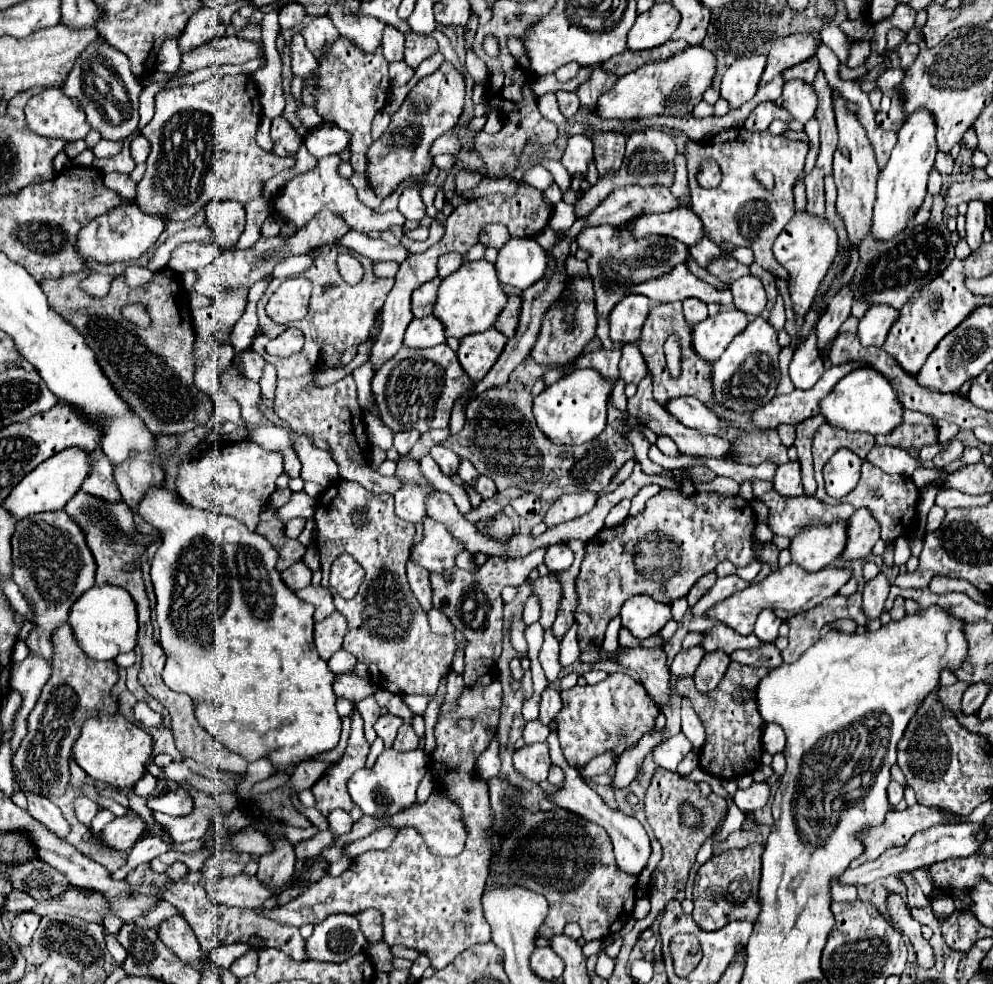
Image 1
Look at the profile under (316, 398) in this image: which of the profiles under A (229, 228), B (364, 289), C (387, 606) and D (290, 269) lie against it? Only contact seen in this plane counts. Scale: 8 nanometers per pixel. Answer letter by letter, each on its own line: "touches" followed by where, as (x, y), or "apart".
A: apart
B: touches (289, 377)
C: touches (365, 487)
D: apart

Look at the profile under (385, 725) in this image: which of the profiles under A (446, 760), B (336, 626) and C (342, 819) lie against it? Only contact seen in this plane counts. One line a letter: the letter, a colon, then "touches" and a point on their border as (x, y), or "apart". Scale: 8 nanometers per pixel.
A: apart
B: apart
C: apart

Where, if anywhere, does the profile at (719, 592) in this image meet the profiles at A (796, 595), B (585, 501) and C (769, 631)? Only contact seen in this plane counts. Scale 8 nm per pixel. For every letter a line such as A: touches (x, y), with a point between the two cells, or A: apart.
A: touches (725, 599)
B: apart
C: apart

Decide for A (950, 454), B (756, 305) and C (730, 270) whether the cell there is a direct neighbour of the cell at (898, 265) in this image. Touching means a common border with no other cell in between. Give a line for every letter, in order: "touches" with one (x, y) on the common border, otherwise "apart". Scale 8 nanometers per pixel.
A: apart
B: apart
C: apart

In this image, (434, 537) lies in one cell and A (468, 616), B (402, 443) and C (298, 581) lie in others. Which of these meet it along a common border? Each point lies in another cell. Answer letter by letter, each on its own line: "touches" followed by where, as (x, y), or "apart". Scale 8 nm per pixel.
A: touches (442, 571)
B: apart
C: apart

